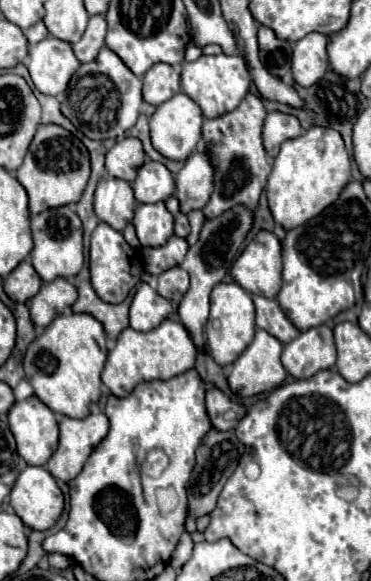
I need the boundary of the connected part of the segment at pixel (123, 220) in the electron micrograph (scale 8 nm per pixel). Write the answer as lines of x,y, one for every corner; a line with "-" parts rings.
104,177
98,183
94,193
94,213
100,221
122,231
132,221
134,209
136,199
130,183
112,177

